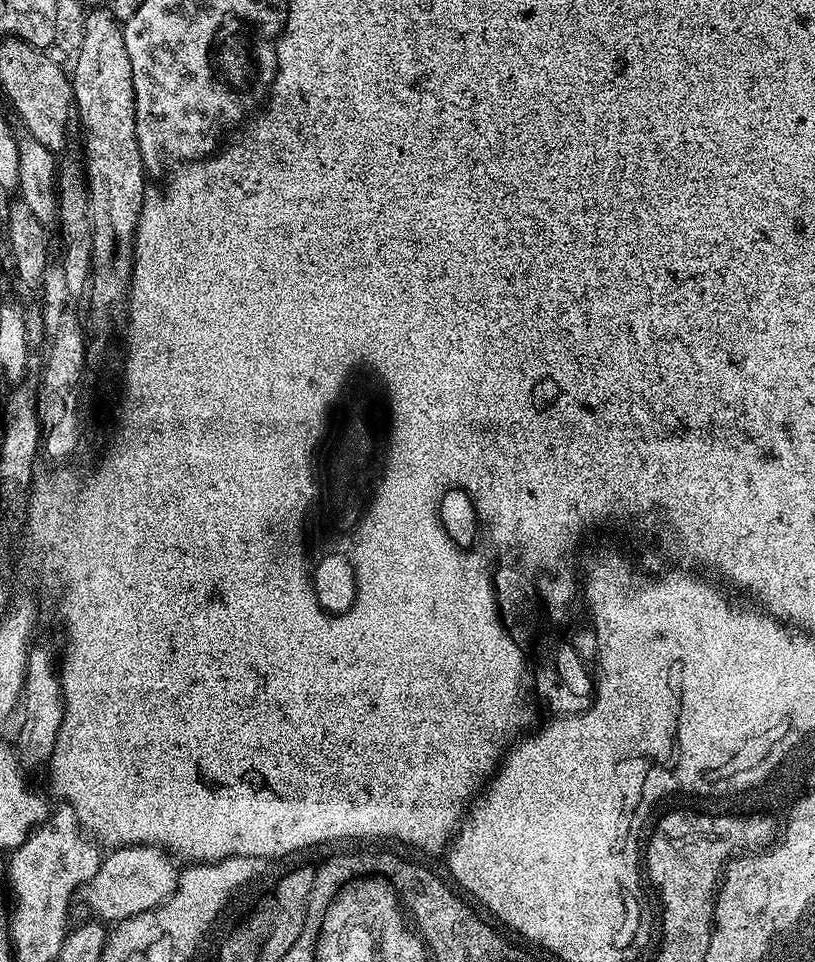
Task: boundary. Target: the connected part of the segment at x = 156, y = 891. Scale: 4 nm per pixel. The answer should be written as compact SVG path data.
M151 844L116 846L100 861L100 869L82 889L82 897L88 903L95 919L100 922L129 920L143 912L149 912L164 903L176 891L177 865L163 848Z

